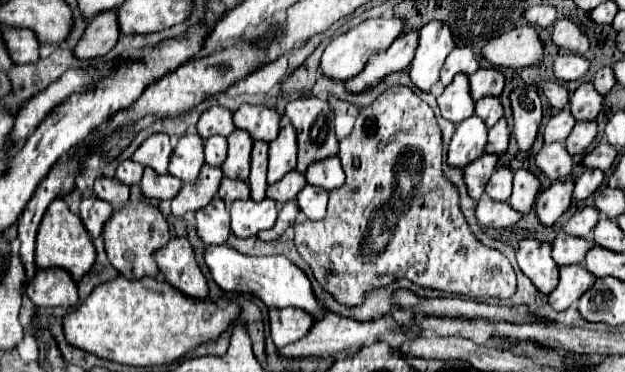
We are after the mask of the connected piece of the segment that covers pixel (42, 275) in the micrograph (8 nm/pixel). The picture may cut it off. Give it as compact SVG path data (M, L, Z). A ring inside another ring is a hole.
M40 269L26 285L26 295L36 307L72 307L78 301L78 283L66 269Z

